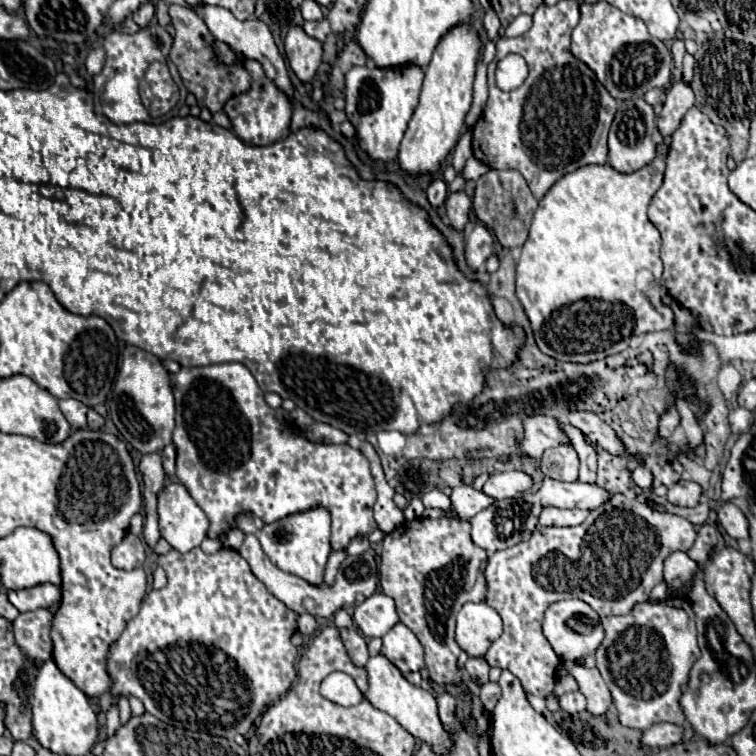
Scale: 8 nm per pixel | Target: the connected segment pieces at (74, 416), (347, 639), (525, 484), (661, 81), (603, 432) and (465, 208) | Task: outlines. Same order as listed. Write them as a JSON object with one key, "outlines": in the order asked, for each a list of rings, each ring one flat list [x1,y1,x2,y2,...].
{"outlines":[[[62,399,58,401,60,405,60,411,64,413,66,421,70,423,70,427,76,431,76,429,86,429,86,411,88,407,76,399]],[[344,629,340,631,342,633,342,641,344,641,344,647,350,655,350,659,354,661,354,665,358,667,364,667,366,661,368,661,368,649,366,649,366,641,358,635,358,631,352,631,352,629]],[[502,471,490,475,490,479,484,485,484,493,494,499,506,499,516,497,532,487,532,477,524,471]],[[606,1,582,3,580,23,572,33,572,55,584,61,608,89,614,99,642,97,646,91,660,87,666,89,672,79,672,53,660,39,652,37,646,25,612,7]],[[576,411,576,413,568,415,568,421,570,421,570,425,574,425,576,429,580,429,584,433,584,437,588,439,590,445,600,447,612,455,624,455,626,453,626,447,618,439,614,429,608,423,604,423,598,415]],[[464,191,448,193,446,197,446,215,456,229,464,229,468,225,468,213,470,213,472,201]]]}

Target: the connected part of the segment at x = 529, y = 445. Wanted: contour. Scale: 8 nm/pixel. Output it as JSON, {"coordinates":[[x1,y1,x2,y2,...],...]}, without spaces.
{"coordinates":[[528,417,524,421,524,451,528,457,540,459,542,453,556,445,570,445,570,437,554,417]]}

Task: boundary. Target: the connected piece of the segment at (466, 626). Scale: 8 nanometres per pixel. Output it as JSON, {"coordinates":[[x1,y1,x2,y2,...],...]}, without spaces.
{"coordinates":[[466,603,460,609,458,621,456,621,456,643,470,657,484,657,490,643,496,641,500,637,500,633,502,633,502,617,490,605,486,605,486,603]]}

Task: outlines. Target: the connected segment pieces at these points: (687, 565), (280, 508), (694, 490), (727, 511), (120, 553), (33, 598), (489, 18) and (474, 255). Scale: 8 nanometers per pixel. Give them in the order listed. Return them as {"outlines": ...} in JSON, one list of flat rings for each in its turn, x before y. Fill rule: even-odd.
{"outlines":[[[676,551,664,561,664,583,670,595,680,595,682,585,692,585,698,573,698,563,692,561,684,551]],[[220,363,220,365,206,365,206,367,182,367,178,373,172,375,172,391,174,391,174,399,176,399,176,427,172,433,172,441,176,447,176,477,180,483,184,483,188,487,188,491,192,493,194,501,200,505,200,509,206,513,206,517,210,519,210,531,208,537,210,539,218,539,220,533,232,525,232,519,240,513,256,513,264,523,274,523,286,515,322,505,330,511,332,515,332,549,346,549,350,539,358,537,358,535,370,535,378,525,374,521,372,515,372,505,376,503,376,489,374,489,374,479,370,473,370,463,368,459,358,451,352,449,350,445,326,445,326,443,312,443,306,437,302,437,292,425,280,423,274,417,274,409,264,401,264,391,258,387,256,379,252,377,252,373,242,365,242,363]],[[678,481,668,489,668,501,678,507,696,507,700,501,702,489,694,481]],[[722,503,718,509,718,523,726,529,726,533,734,539,748,539,748,519,746,515,732,503]],[[128,533,124,541,112,551,112,565,118,569,136,569,144,563,144,545,142,541]],[[36,585,30,589,20,589,20,591,8,591,10,603,18,611,34,611,34,609,50,609,50,605,60,601,60,587,56,585]],[[494,9,486,11,486,17,484,17,484,27,488,31,488,37,494,39,498,35,498,29,500,29,500,21,498,21,498,15,494,13]],[[474,223,466,237,466,261,476,271,496,251,494,235,482,223]]]}

